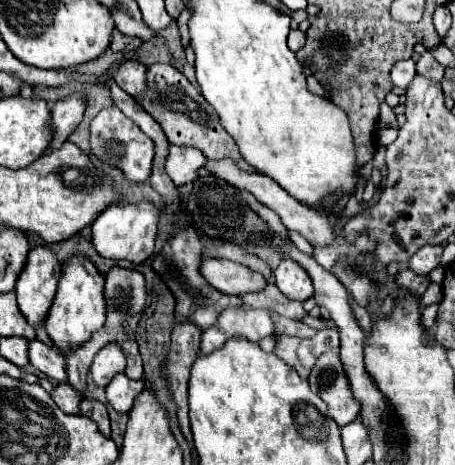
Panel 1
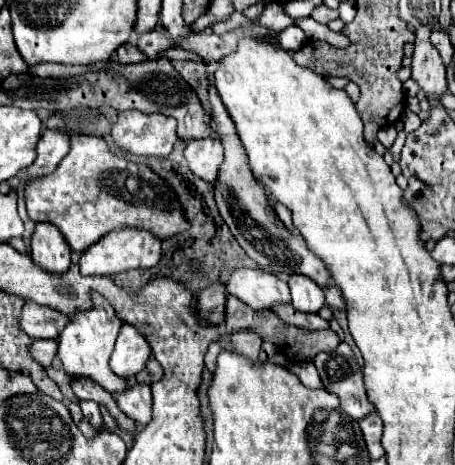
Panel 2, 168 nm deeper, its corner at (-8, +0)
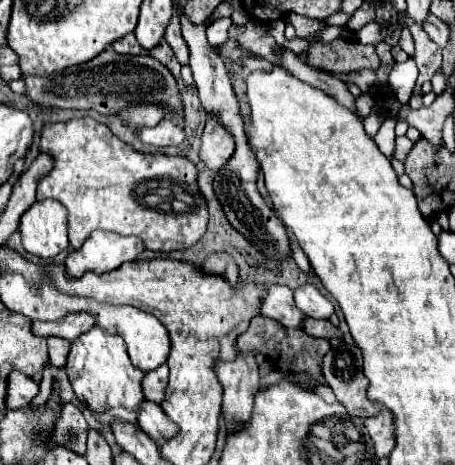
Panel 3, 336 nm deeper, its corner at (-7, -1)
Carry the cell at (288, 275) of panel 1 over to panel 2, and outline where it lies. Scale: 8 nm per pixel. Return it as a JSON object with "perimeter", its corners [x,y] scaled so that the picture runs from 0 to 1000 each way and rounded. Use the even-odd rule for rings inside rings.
{"perimeter":[[[646,587],[633,600],[633,617],[642,630],[642,656],[655,669],[699,669],[712,656],[712,626],[673,591]]]}

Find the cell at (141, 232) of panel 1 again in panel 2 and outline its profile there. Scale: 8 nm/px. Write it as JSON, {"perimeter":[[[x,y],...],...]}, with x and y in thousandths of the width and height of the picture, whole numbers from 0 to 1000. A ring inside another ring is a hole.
{"perimeter":[[[264,488],[198,527],[176,557],[180,591],[251,591],[281,578],[330,578],[352,561],[352,514],[308,488]]]}

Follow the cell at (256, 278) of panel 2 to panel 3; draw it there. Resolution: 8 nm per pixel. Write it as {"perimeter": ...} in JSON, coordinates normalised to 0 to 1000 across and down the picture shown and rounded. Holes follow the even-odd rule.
{"perimeter":[[[582,611],[587,637],[574,654],[574,675],[587,684],[609,688],[631,705],[666,710],[670,675],[644,649],[644,624],[613,611]]]}

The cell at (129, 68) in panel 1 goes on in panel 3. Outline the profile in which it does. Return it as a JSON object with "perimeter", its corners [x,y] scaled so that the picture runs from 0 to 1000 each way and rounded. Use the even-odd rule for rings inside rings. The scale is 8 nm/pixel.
{"perimeter":[[[279,73],[248,90],[248,108],[257,116],[310,116],[314,103],[305,103],[305,90],[297,86],[297,73]]]}

